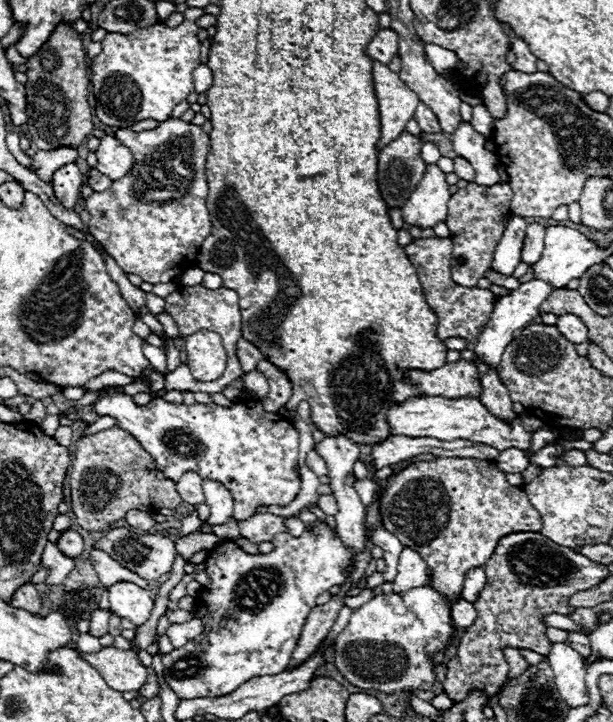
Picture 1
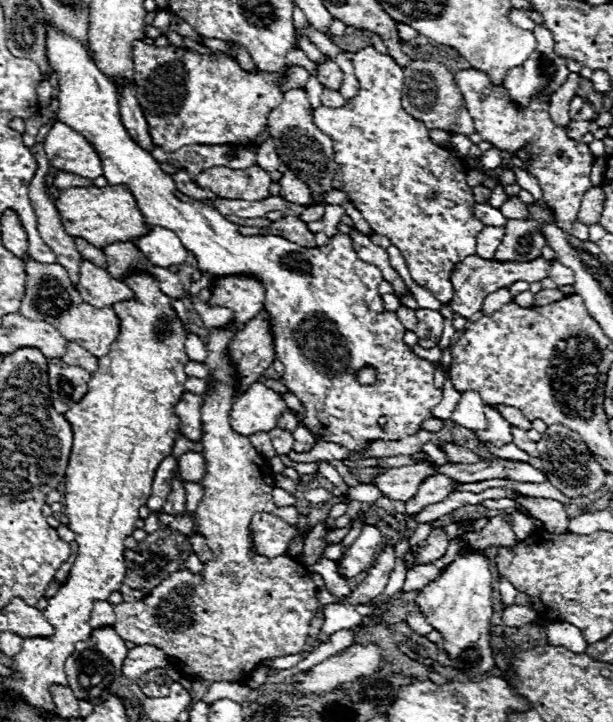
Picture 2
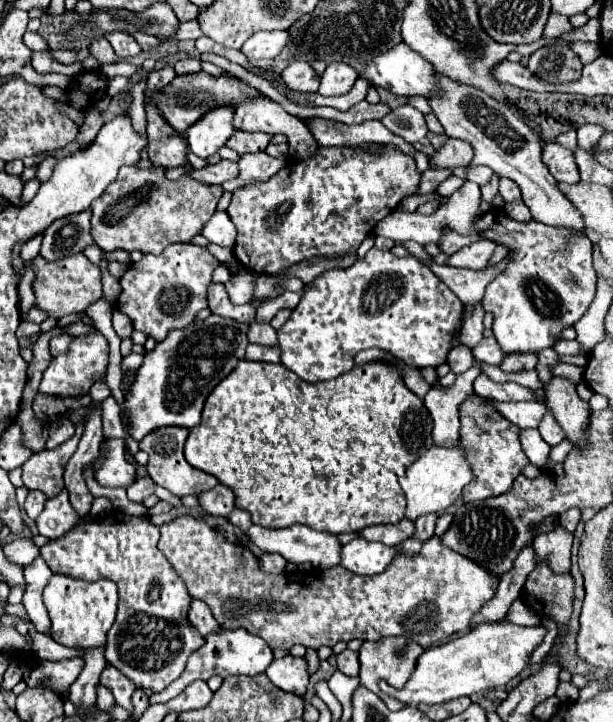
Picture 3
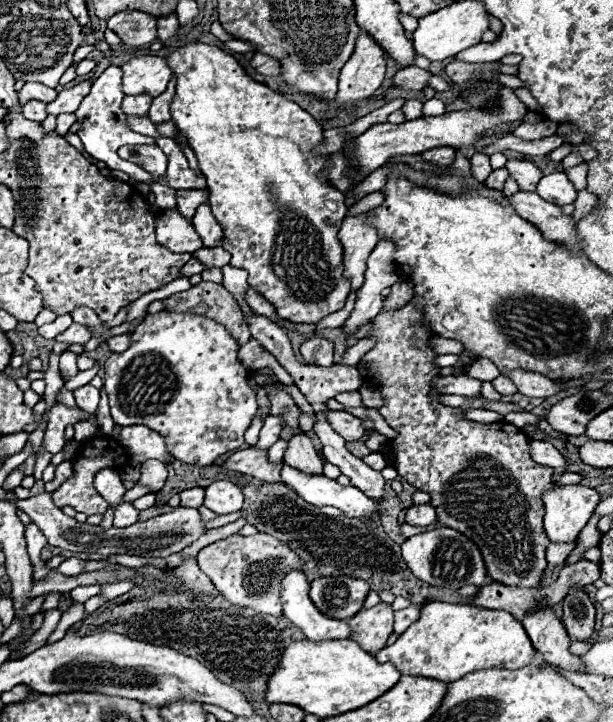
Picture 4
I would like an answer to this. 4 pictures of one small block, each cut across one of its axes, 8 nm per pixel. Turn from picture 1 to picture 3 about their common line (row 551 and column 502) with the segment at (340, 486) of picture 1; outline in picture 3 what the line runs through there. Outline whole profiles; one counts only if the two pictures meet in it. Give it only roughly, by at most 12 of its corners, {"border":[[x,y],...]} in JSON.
{"border":[[482,338],[472,354],[486,364],[500,366],[504,352],[496,338]]}

